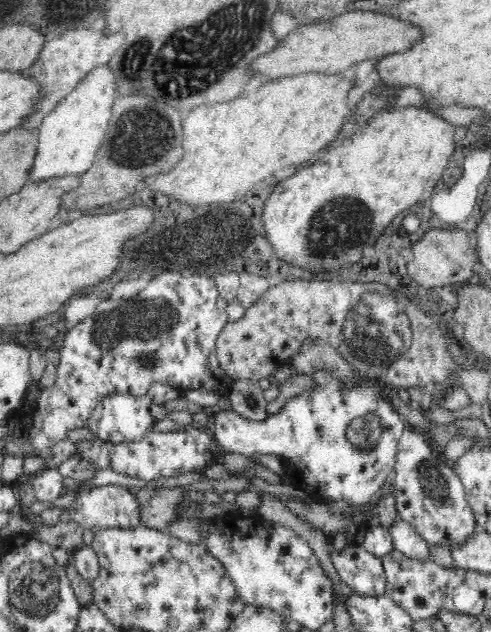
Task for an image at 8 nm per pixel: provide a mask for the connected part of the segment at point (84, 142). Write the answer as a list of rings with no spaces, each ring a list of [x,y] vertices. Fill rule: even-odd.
[[[110,63],[91,69],[64,97],[42,117],[38,129],[40,143],[36,153],[36,165],[32,167],[34,180],[50,176],[80,175],[91,167],[96,152],[104,141],[114,105],[120,95],[118,74]]]

